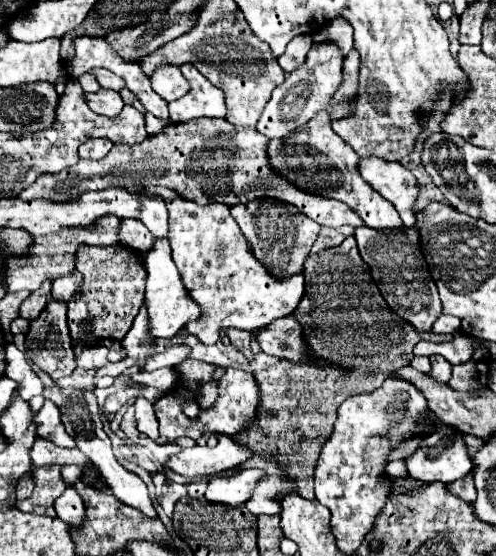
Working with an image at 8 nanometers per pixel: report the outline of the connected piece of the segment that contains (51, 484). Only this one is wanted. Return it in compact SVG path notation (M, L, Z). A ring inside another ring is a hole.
M57 465L55 467L39 467L39 469L35 469L33 495L25 501L19 501L17 507L25 513L55 517L53 503L63 491L65 491L65 483L61 479L61 469Z

